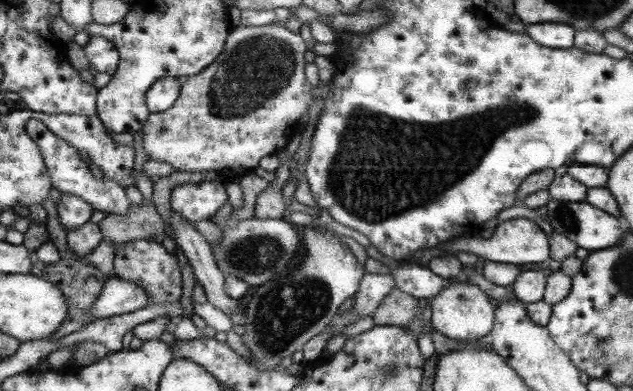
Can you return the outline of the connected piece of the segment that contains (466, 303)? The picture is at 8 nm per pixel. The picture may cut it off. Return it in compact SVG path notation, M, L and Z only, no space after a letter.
M465 281L453 282L452 285L442 289L432 302L432 327L440 335L461 342L466 340L482 340L488 338L495 327L494 306L478 286Z

